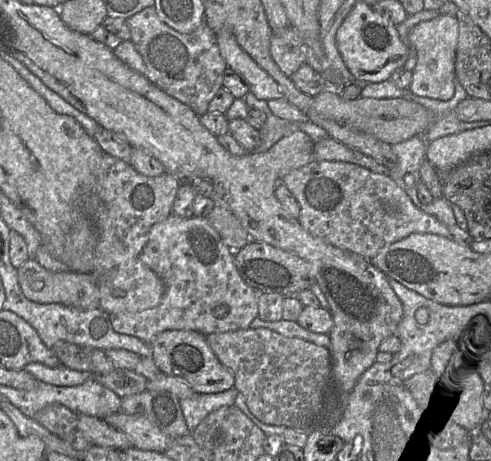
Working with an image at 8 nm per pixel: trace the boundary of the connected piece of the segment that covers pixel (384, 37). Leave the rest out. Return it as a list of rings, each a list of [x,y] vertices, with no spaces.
[[[357,2],[352,7],[338,28],[335,40],[352,79],[360,84],[390,79],[396,69],[404,67],[409,56],[408,47],[400,39],[396,25],[364,2]]]

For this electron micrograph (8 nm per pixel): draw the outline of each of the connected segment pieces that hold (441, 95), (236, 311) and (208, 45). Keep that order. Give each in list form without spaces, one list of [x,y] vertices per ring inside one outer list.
[[[439,14],[437,17],[416,24],[408,36],[416,51],[416,64],[412,71],[409,91],[417,96],[449,100],[455,91],[455,56],[458,39],[456,16]]]
[[[171,214],[151,228],[148,242],[143,247],[139,258],[162,279],[165,284],[165,293],[160,304],[152,309],[110,315],[113,329],[117,333],[134,336],[150,344],[165,331],[185,330],[210,335],[248,329],[252,321],[259,316],[259,293],[242,279],[235,265],[234,251],[226,246],[207,219],[181,218]]]
[[[147,7],[126,19],[131,40],[146,66],[149,81],[192,109],[198,116],[208,111],[216,93],[223,87],[227,64],[220,54],[215,33],[204,22],[193,32],[182,34],[165,24],[154,7]]]

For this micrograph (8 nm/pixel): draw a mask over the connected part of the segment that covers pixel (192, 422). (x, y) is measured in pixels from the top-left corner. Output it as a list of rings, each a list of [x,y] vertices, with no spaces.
[[[232,388],[217,394],[194,393],[189,398],[181,399],[181,409],[190,433],[192,433],[211,412],[221,407],[234,405],[238,394],[239,392],[235,388]]]

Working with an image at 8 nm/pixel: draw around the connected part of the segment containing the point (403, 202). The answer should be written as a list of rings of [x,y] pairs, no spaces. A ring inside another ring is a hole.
[[[313,160],[286,174],[280,183],[284,184],[298,201],[300,213],[297,219],[306,231],[333,246],[356,253],[367,260],[374,258],[382,248],[413,233],[435,234],[466,246],[470,246],[474,240],[467,231],[457,225],[446,226],[415,206],[407,193],[389,175],[374,173],[353,163]]]

